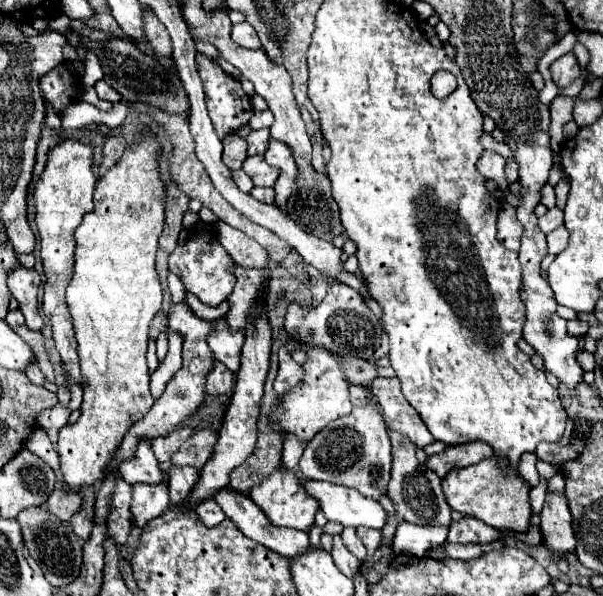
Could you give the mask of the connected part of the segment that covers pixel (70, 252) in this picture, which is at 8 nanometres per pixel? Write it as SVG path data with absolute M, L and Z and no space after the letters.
M61 139L49 153L47 165L41 173L41 179L35 183L35 225L41 237L41 259L45 271L45 293L43 293L43 313L49 317L53 327L55 347L63 359L63 367L71 373L71 379L81 383L79 375L79 359L75 351L75 335L73 335L73 319L69 315L65 289L73 277L75 265L75 229L79 227L85 213L93 211L93 145L79 139Z

